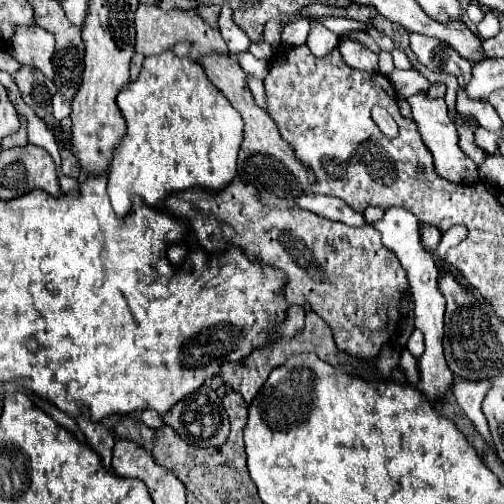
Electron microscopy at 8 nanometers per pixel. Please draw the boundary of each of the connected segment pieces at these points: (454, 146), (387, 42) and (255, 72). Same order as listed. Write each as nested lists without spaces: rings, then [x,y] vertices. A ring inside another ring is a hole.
[[[425,93],[413,95],[407,99],[409,107],[411,107],[411,119],[415,121],[419,135],[423,139],[423,143],[427,145],[427,149],[433,155],[433,163],[435,163],[435,171],[441,179],[453,181],[453,183],[477,183],[479,175],[477,175],[477,165],[473,163],[473,159],[469,159],[461,147],[459,147],[459,137],[455,131],[455,125],[451,123],[449,115],[447,115],[447,105],[443,99],[427,99]]]
[[[371,27],[371,29],[367,29],[367,33],[369,33],[369,35],[371,35],[371,37],[377,41],[377,43],[379,43],[379,47],[382,50],[392,52],[395,49],[393,41],[391,41],[387,35],[383,35],[383,33],[375,31],[373,27]]]
[[[239,53],[239,55],[237,55],[237,61],[239,61],[239,65],[243,67],[243,71],[245,71],[247,75],[253,75],[253,77],[257,77],[257,79],[261,79],[261,81],[267,77],[269,61],[259,61],[259,59],[255,59],[251,53]]]

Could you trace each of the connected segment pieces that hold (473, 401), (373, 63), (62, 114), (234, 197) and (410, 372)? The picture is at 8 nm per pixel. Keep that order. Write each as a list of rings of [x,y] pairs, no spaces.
[[[457,377],[453,387],[457,387],[457,389],[453,389],[453,393],[455,393],[459,407],[473,421],[475,429],[483,435],[483,439],[497,455],[491,431],[487,427],[487,419],[483,417],[483,411],[481,411],[481,401],[487,395],[487,391],[491,389],[491,383],[489,381],[463,381]]]
[[[341,39],[339,41],[339,51],[343,55],[343,61],[359,71],[379,71],[377,65],[377,55],[373,51],[369,51],[365,45],[361,45],[359,41],[351,41],[351,39]]]
[[[58,93],[52,97],[52,108],[53,116],[57,121],[60,122],[65,119],[65,117],[69,117],[69,105],[67,105],[67,101],[61,99],[60,94]]]
[[[237,179],[227,189],[217,191],[217,201],[215,193],[203,189],[189,189],[173,193],[165,201],[165,207],[173,215],[189,223],[191,231],[197,237],[197,243],[203,247],[205,253],[215,255],[225,253],[229,247],[237,247],[251,261],[283,269],[287,281],[281,293],[287,299],[287,303],[301,307],[309,305],[311,311],[317,313],[331,327],[335,345],[341,347],[343,353],[361,361],[373,361],[379,355],[383,343],[399,333],[399,317],[401,317],[399,301],[409,285],[395,253],[381,243],[379,231],[375,231],[373,227],[369,225],[347,227],[345,223],[321,219],[311,211],[295,207],[293,199],[281,199],[267,191],[257,191],[255,187],[245,185]]]
[[[403,349],[403,355],[401,355],[401,363],[399,363],[399,365],[403,367],[403,371],[405,371],[405,375],[407,375],[409,383],[411,383],[411,385],[417,385],[417,381],[419,381],[419,373],[417,373],[417,359],[415,359],[407,349]]]

